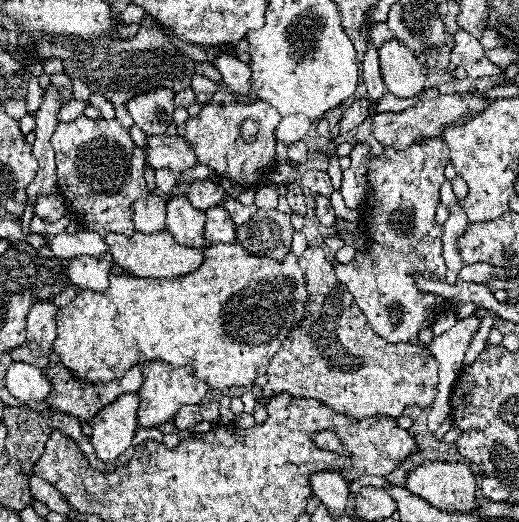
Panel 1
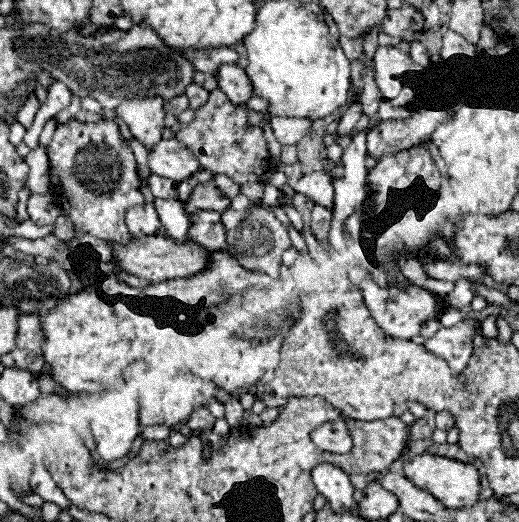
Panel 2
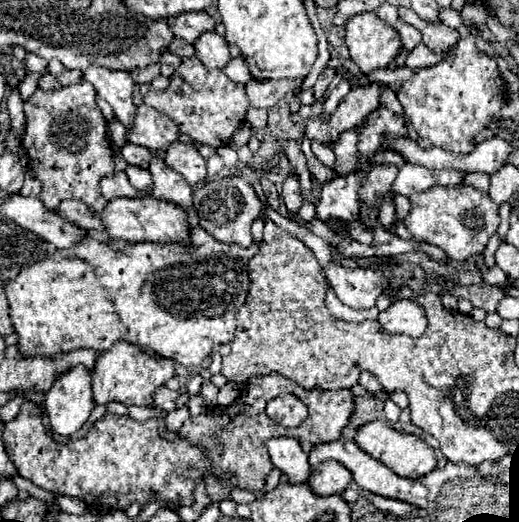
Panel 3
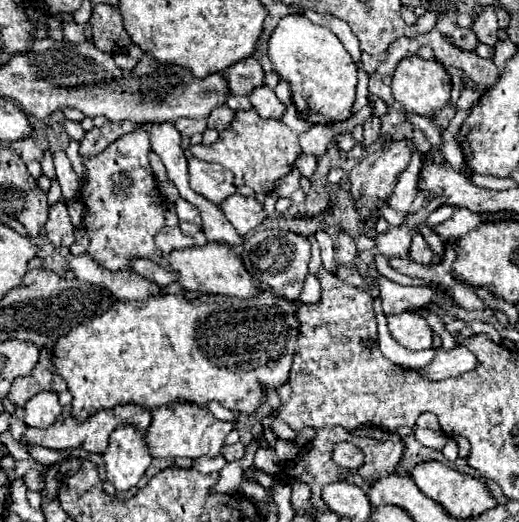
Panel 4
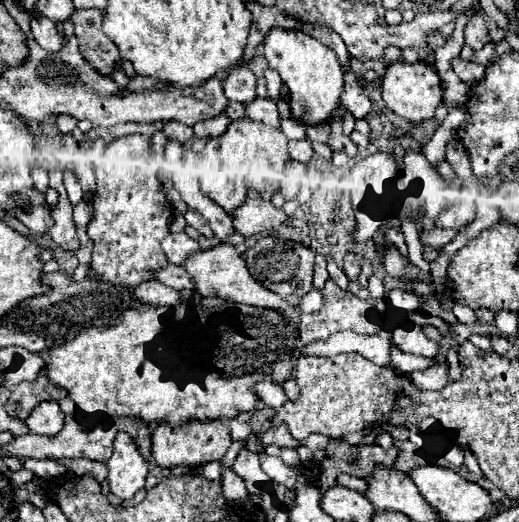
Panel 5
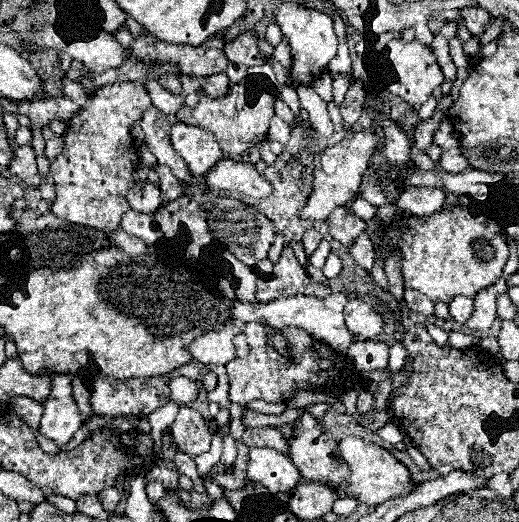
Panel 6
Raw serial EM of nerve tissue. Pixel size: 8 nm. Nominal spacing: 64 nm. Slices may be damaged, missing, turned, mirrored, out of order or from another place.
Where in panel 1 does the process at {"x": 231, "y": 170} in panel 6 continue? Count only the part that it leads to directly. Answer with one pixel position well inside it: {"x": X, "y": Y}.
{"x": 204, "y": 194}

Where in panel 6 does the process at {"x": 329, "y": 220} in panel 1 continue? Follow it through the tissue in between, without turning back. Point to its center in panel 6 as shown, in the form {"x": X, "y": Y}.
{"x": 311, "y": 238}

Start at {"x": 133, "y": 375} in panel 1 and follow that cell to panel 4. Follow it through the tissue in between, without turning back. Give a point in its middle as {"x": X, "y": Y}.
{"x": 92, "y": 435}

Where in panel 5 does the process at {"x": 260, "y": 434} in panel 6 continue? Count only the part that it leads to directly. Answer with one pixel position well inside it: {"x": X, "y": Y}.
{"x": 348, "y": 480}

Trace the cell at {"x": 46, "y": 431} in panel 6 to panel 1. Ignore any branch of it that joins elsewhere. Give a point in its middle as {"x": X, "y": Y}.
{"x": 113, "y": 429}

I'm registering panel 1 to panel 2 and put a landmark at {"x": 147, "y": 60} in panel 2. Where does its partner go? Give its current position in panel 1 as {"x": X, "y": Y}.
{"x": 154, "y": 56}

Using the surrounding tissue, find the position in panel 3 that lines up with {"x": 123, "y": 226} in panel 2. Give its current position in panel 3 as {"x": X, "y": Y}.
{"x": 94, "y": 190}

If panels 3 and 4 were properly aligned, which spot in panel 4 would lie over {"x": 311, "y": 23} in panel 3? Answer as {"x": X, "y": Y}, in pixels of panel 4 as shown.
{"x": 356, "y": 68}

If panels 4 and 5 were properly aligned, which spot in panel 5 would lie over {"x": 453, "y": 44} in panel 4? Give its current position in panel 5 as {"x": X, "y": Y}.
{"x": 441, "y": 48}

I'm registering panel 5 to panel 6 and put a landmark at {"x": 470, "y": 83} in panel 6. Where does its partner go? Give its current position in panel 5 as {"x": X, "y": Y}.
{"x": 477, "y": 97}

